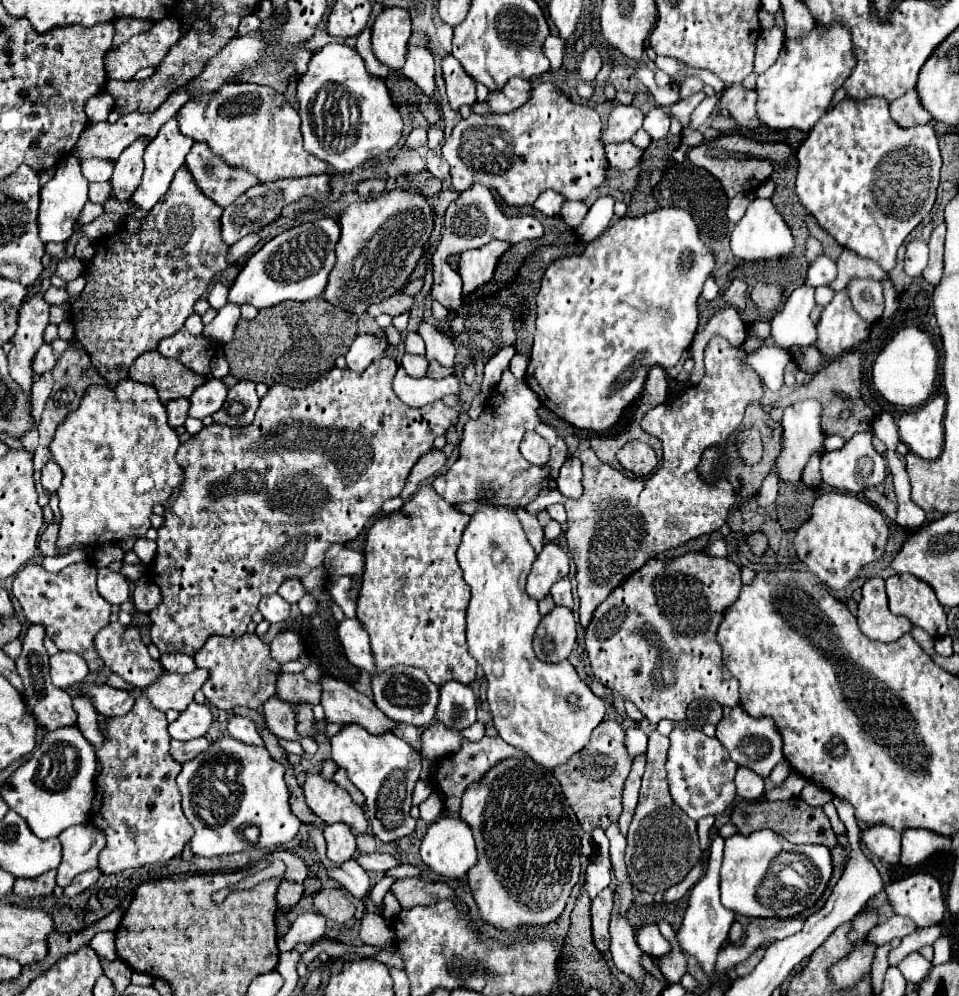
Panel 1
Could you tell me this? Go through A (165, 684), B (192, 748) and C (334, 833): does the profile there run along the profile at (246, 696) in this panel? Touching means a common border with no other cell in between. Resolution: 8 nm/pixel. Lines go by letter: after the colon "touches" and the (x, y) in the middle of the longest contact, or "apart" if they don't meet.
A: touches (207, 676)
B: apart
C: apart

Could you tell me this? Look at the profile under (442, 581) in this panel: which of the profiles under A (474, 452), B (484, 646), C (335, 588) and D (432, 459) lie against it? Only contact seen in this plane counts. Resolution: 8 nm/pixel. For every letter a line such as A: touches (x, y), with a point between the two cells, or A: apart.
A: touches (439, 494)
B: touches (469, 598)
C: touches (355, 608)
D: touches (417, 490)

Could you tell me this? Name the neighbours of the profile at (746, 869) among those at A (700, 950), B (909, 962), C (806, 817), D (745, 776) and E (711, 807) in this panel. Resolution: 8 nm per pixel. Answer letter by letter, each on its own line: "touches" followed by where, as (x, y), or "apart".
A: touches (726, 907)
B: apart
C: touches (784, 838)
D: apart
E: apart

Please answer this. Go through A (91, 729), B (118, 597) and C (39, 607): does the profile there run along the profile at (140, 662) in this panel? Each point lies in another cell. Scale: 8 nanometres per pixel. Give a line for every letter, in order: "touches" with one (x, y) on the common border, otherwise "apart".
A: apart
B: apart
C: touches (94, 645)

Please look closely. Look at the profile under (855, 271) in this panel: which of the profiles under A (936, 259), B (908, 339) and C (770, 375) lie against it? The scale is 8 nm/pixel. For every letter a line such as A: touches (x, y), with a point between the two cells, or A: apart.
A: apart
B: apart
C: apart

